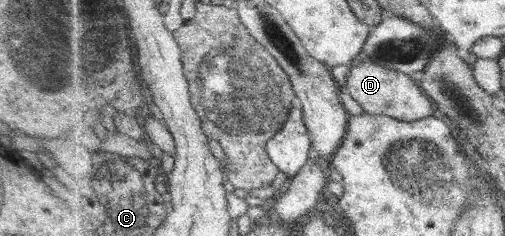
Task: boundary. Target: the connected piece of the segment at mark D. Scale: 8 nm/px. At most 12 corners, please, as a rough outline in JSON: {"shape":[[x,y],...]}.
{"shape":[[371,58],[345,90],[364,113],[412,123],[433,117],[414,78]]}

